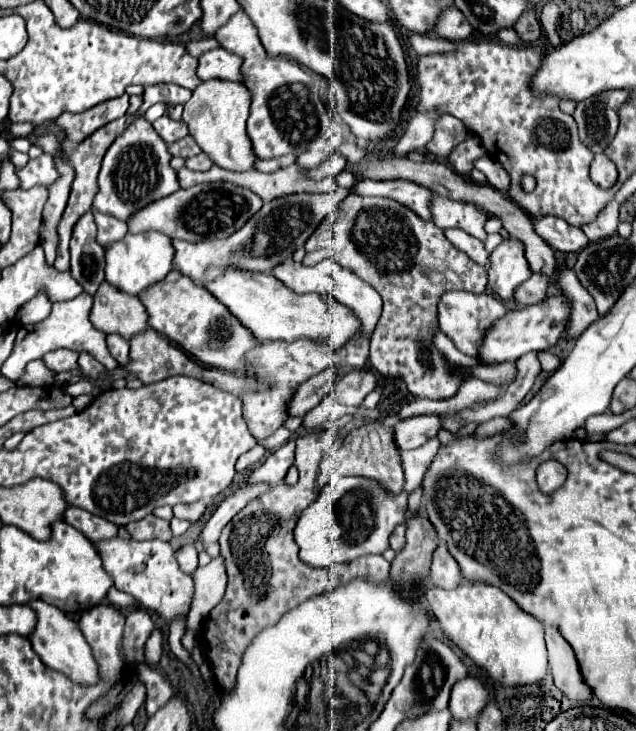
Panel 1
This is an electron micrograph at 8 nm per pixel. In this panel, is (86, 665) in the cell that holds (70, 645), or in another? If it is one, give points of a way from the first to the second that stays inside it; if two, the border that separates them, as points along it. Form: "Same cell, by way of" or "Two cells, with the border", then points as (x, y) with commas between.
Same cell, by way of (78, 652)

